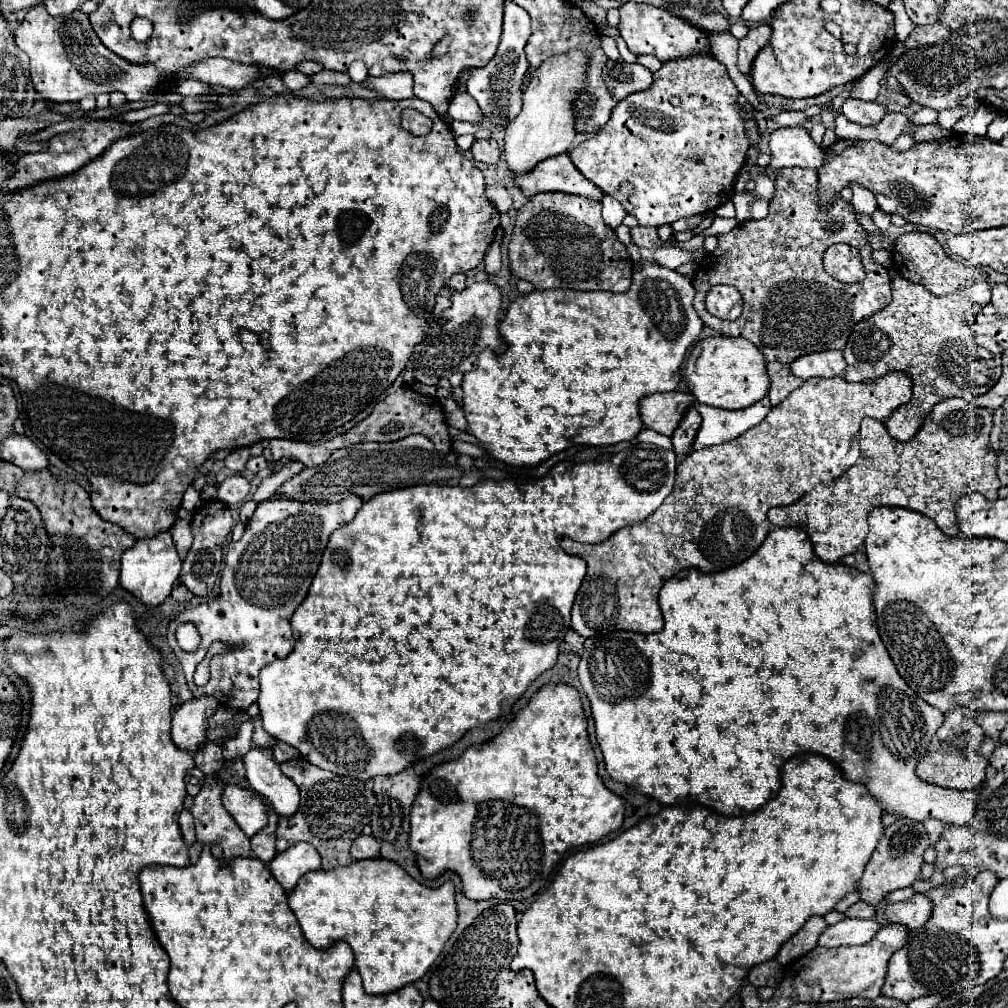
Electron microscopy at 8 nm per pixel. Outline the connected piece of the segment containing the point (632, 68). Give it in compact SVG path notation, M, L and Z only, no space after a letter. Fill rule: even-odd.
M608 60L604 68L604 82L610 88L610 94L622 100L638 90L646 90L652 84L652 72L636 62L628 64Z

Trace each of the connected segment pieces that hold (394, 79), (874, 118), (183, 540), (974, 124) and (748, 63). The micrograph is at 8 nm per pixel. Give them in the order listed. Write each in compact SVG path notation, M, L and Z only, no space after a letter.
M398 72L398 74L390 74L390 76L382 76L382 78L368 76L362 82L362 86L380 92L380 96L386 100L404 100L404 98L414 96L410 72Z
M848 98L842 110L850 122L860 124L860 126L872 126L884 118L884 114L888 112L888 106L880 102L862 102L862 100Z
M178 518L176 524L174 524L174 528L172 528L170 532L172 532L172 538L174 538L174 546L176 546L176 550L178 550L178 556L180 556L180 560L184 562L184 558L186 558L190 546L192 546L190 524L188 524L186 520Z
M980 106L972 116L966 116L956 124L956 132L974 134L974 136L986 136L986 128L994 120L994 116L996 116L996 112L990 112L990 108Z
M768 24L762 26L754 26L750 28L748 36L740 40L740 48L738 48L738 70L742 74L748 74L752 68L752 62L756 58L756 54L768 44L770 40L770 32L772 28Z

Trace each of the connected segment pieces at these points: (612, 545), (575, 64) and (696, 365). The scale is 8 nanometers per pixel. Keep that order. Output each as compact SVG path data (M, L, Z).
M890 372L886 378L878 378L876 382L858 382L858 384L850 384L846 382L844 378L810 378L806 380L798 390L794 390L782 404L774 406L770 410L770 414L762 420L762 424L750 428L746 434L738 436L736 440L732 442L726 442L726 444L720 444L720 446L710 446L710 448L704 448L704 450L694 450L690 452L690 456L686 456L680 464L678 464L678 476L676 476L676 486L672 490L672 494L662 502L662 506L652 514L648 516L642 524L634 524L634 526L626 526L622 530L618 530L616 534L612 534L608 540L600 542L600 544L578 544L578 542L572 542L570 538L560 538L562 542L562 550L568 552L568 554L574 554L574 556L580 556L586 564L588 564L588 572L586 572L586 578L576 594L576 602L574 602L574 608L572 608L572 624L570 628L574 632L578 632L580 636L584 638L590 638L592 636L592 630L628 630L628 632L636 632L636 634L654 634L654 632L660 632L662 630L662 612L660 612L660 606L658 606L658 592L662 588L662 584L666 580L670 580L672 576L676 576L680 570L688 570L688 568L698 568L700 572L720 572L720 570L726 570L726 568L732 568L740 562L744 562L746 558L750 558L758 546L764 542L766 534L770 532L770 522L766 518L768 510L774 508L774 506L786 506L786 504L794 504L796 500L800 500L806 492L810 492L814 488L814 484L820 484L820 482L830 482L830 480L836 480L838 476L842 476L860 456L860 450L858 450L858 430L860 430L860 422L862 418L876 418L876 420L882 420L882 418L888 418L896 408L900 408L902 404L906 404L908 400L912 398L912 380L908 378L908 374L904 372Z
M570 50L542 62L534 72L524 90L524 108L518 120L510 122L510 128L506 130L506 160L512 172L526 174L540 160L568 152L576 136L574 102L586 88L588 64L590 60L584 50Z
M726 336L706 338L702 342L700 352L696 356L690 356L686 362L686 380L696 402L726 410L752 406L754 402L762 400L770 388L766 360L762 352L750 340Z

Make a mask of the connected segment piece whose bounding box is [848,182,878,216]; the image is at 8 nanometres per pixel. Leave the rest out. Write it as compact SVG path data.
M850 182L848 188L854 192L854 196L852 196L852 206L854 206L854 210L860 212L860 214L872 216L872 212L878 208L874 194L872 194L868 188L862 188L860 184L854 184L854 182Z

